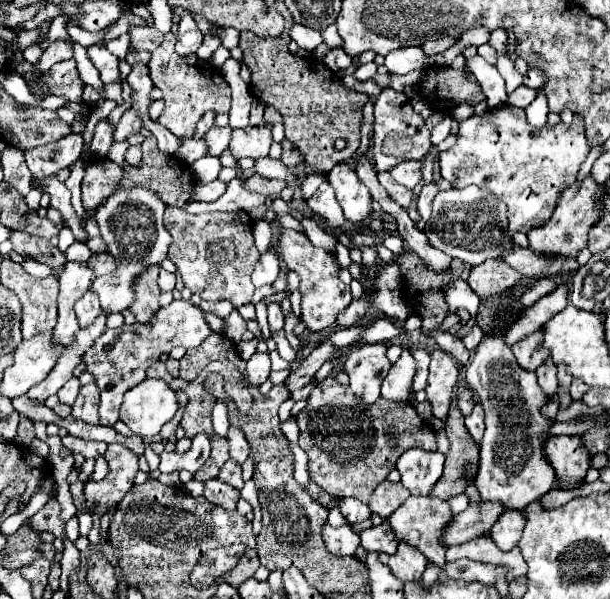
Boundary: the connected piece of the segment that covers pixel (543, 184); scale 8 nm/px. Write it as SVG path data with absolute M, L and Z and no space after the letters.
M504 105L500 109L488 109L484 115L472 115L460 123L458 141L448 151L438 155L440 161L440 175L452 183L452 187L462 189L466 185L476 185L486 189L496 199L508 205L508 233L514 235L516 231L528 233L534 227L546 225L558 205L562 195L562 187L576 181L576 173L584 163L586 155L590 153L586 137L582 133L582 119L574 117L574 125L558 123L556 127L542 127L536 129L526 121L524 109L516 109Z

